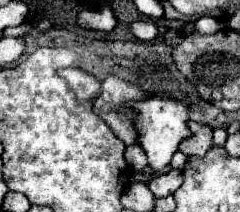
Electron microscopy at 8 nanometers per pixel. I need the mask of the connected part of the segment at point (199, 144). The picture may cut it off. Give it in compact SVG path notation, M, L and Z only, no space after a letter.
M190 121L188 123L192 135L188 139L184 139L180 143L180 151L184 155L198 155L198 157L204 157L204 153L208 151L208 147L212 145L212 129L208 125L202 125L202 123L194 123Z

